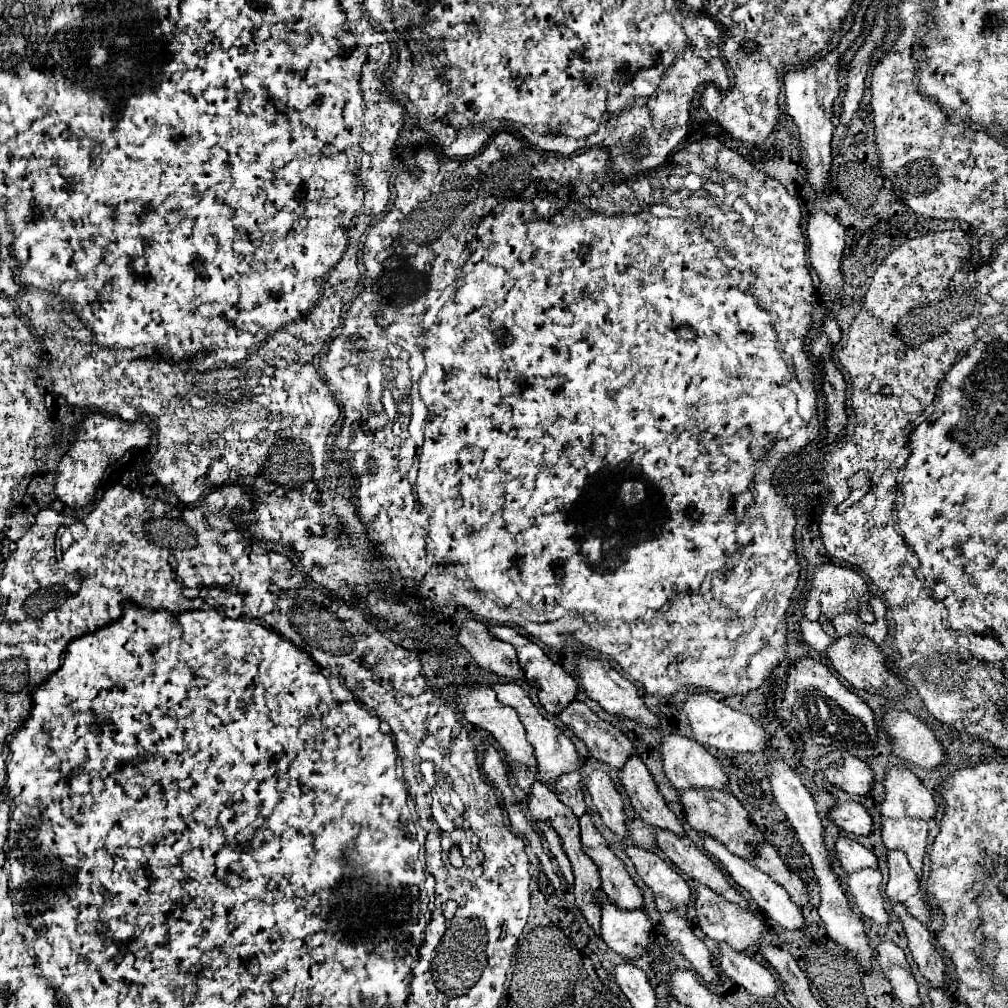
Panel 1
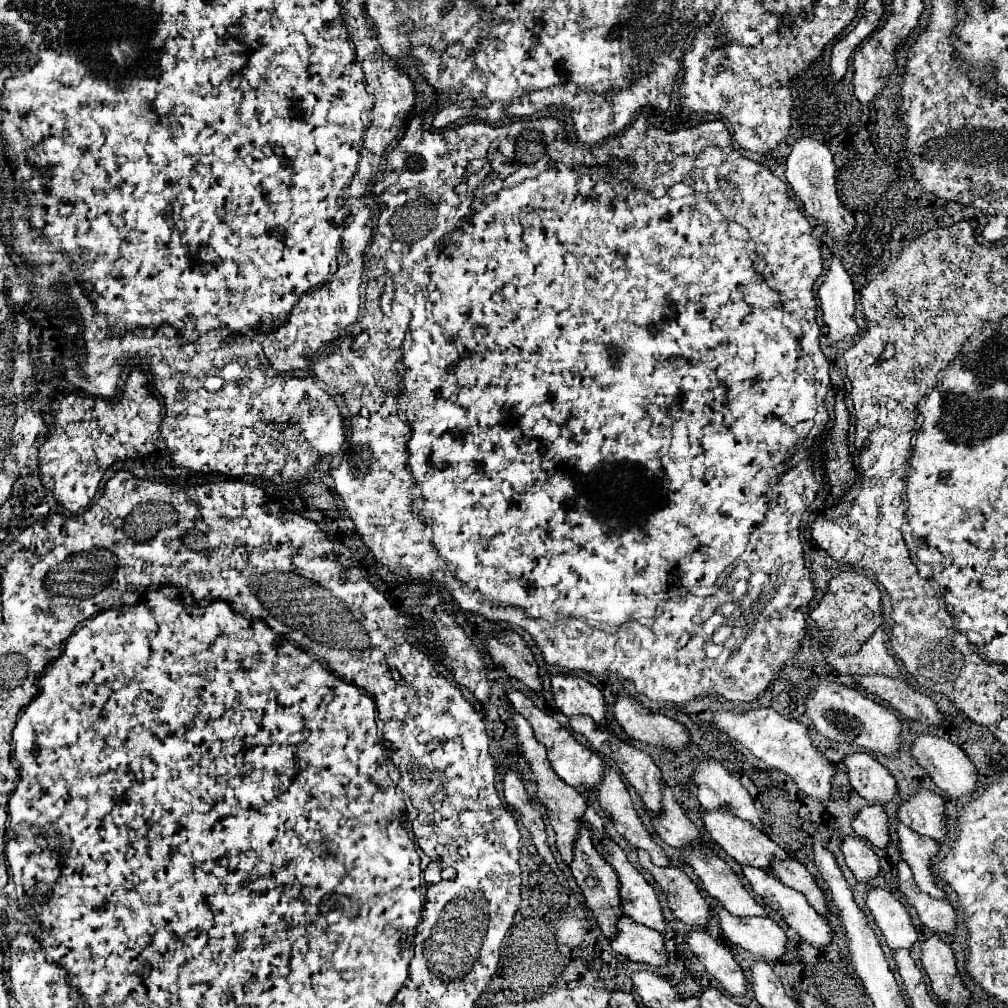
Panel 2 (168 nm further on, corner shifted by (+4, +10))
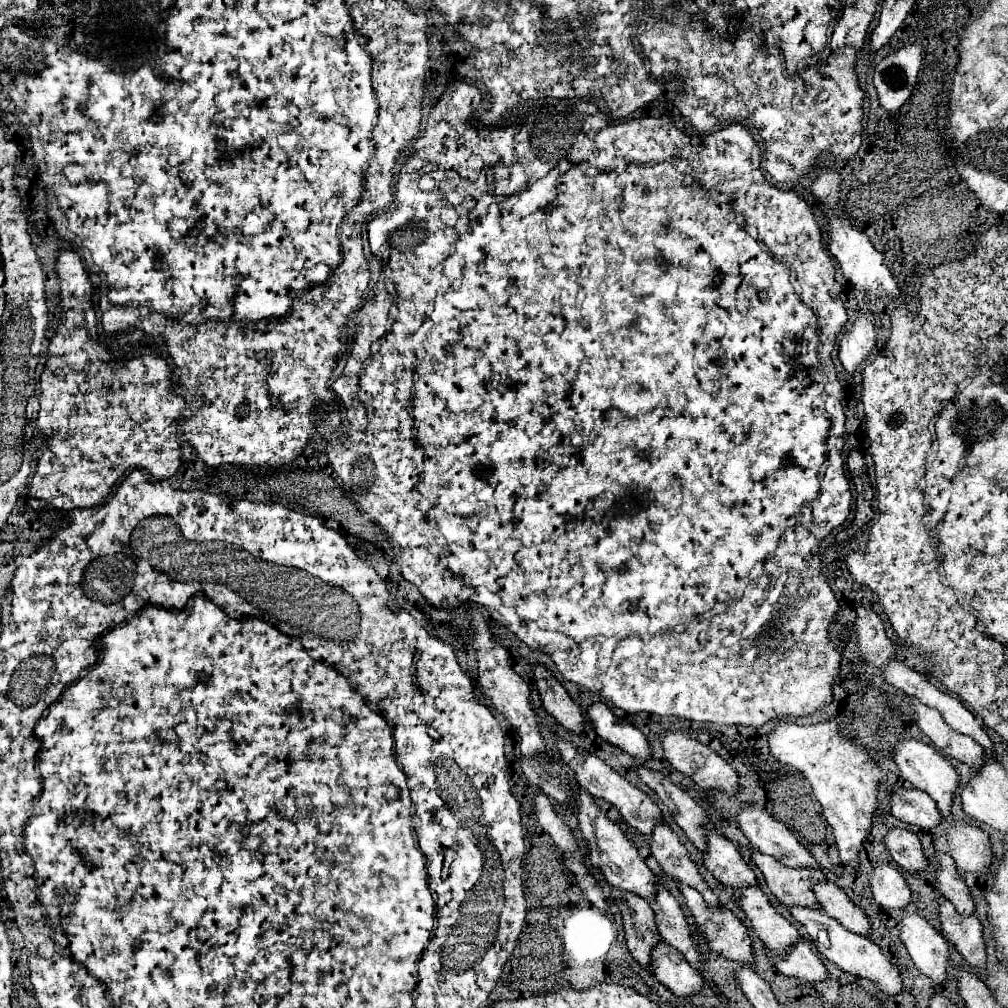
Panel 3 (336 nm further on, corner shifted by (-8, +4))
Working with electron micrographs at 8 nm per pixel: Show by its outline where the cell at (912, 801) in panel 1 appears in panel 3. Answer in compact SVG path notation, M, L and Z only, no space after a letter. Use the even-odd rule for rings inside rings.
M953 824L941 838L933 838L935 850L949 854L959 872L989 874L993 864L993 850L989 836L971 824Z

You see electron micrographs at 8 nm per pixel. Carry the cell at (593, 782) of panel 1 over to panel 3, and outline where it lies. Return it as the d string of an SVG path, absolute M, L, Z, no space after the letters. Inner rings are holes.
M661 824L655 826L651 840L651 854L671 878L695 888L703 896L709 908L723 908L715 892L709 890L709 884L699 874L697 864L689 858L685 844L669 826L661 826Z

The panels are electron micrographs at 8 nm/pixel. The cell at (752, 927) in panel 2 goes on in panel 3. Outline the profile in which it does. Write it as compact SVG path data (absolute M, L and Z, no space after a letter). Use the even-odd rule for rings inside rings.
M807 942L795 944L785 960L771 956L771 952L767 952L767 956L785 976L795 976L805 982L825 982L829 976L823 960L809 948Z

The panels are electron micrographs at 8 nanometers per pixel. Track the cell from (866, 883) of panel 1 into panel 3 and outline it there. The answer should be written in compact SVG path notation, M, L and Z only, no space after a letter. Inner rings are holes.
M907 914L897 924L901 940L905 942L915 966L929 976L937 986L947 982L949 966L949 944L931 924L927 924L919 914Z

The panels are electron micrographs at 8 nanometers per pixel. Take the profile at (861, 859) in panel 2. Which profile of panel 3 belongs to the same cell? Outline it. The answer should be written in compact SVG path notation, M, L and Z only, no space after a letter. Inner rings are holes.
M877 866L873 870L871 890L873 890L875 900L883 908L893 908L893 910L903 910L913 898L901 872L891 866Z

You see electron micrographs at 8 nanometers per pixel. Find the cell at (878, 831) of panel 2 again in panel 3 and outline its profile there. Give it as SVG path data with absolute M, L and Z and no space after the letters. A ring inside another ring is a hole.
M893 828L885 836L885 844L893 856L893 860L907 870L909 874L921 874L929 866L929 858L923 854L921 840L917 834L901 828Z

